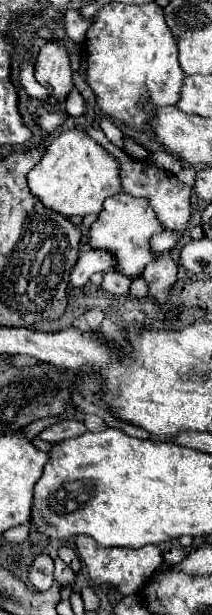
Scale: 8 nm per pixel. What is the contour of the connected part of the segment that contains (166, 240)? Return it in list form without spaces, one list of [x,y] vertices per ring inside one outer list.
[[[162,230],[158,234],[154,234],[150,238],[150,250],[152,252],[164,252],[164,250],[172,250],[182,236],[178,236],[180,232],[168,232],[168,230]]]

